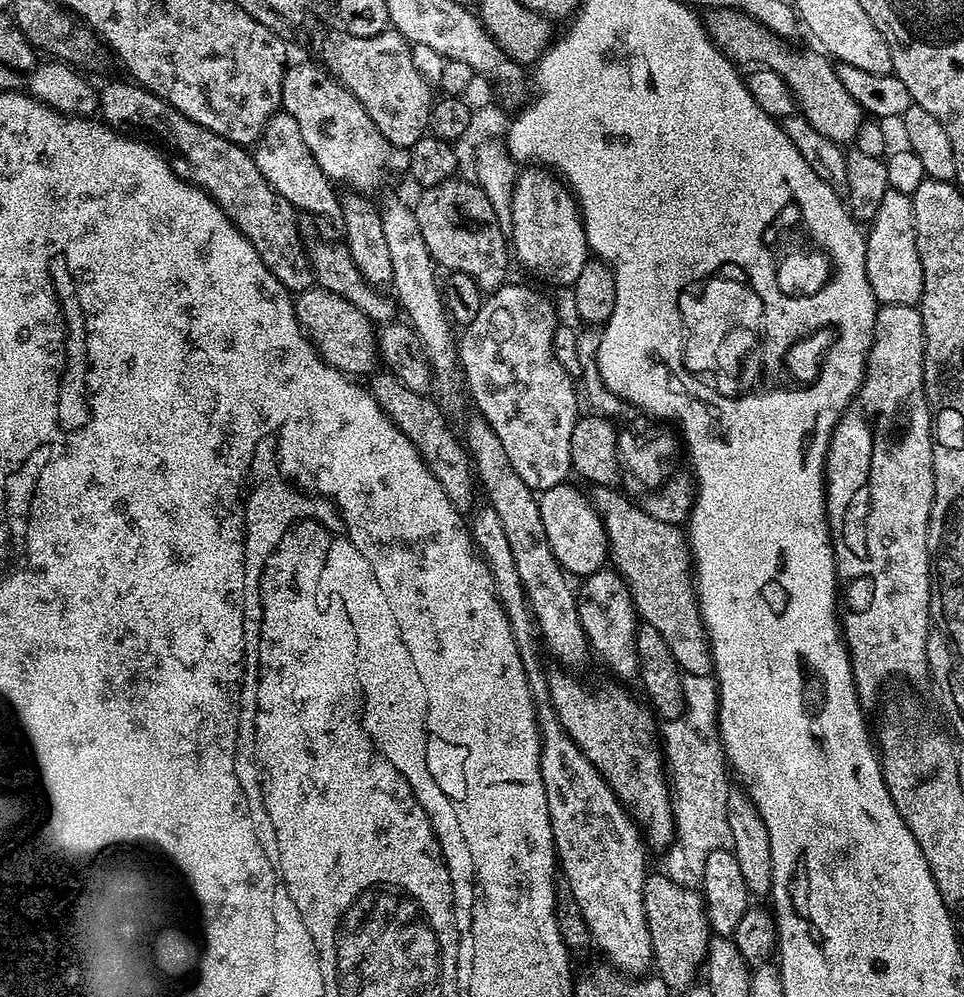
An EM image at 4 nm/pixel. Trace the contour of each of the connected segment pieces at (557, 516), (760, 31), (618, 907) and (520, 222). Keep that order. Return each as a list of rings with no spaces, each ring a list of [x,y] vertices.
[[[565,482],[543,489],[538,499],[546,542],[550,542],[550,550],[565,573],[572,578],[583,578],[605,567],[610,556],[608,535],[604,529],[604,519],[596,513],[587,495],[579,492],[572,482]]]
[[[713,8],[703,17],[703,22],[704,27],[708,29],[708,37],[729,60],[740,66],[753,60],[753,65],[777,72],[791,88],[799,111],[808,108],[804,119],[812,116],[810,124],[823,137],[839,144],[847,144],[846,142],[853,138],[852,122],[863,117],[864,112],[846,92],[834,73],[831,61],[821,51],[791,52],[781,37],[774,35],[769,28],[763,28],[761,24],[738,10]]]
[[[523,664],[526,678],[530,686],[532,702],[536,710],[536,727],[540,729],[540,770],[542,786],[546,790],[548,809],[550,810],[550,826],[552,839],[556,843],[558,868],[563,880],[574,892],[578,906],[581,907],[582,918],[591,932],[595,947],[600,947],[608,957],[607,963],[618,972],[633,978],[640,978],[653,967],[652,943],[650,930],[646,926],[646,916],[642,906],[642,890],[644,889],[644,848],[645,841],[638,831],[637,825],[630,819],[625,805],[616,799],[612,787],[601,776],[600,771],[592,765],[578,750],[578,746],[566,734],[562,722],[556,717],[552,708],[552,699],[548,693],[546,668],[541,664]]]
[[[544,168],[521,171],[513,189],[511,210],[513,228],[510,244],[515,257],[517,254],[530,271],[559,287],[568,288],[575,284],[590,253],[579,205],[567,185]]]

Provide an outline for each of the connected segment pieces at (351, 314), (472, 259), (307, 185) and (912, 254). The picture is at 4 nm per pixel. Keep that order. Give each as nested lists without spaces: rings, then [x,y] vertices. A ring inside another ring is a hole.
[[[320,285],[297,293],[294,300],[295,316],[316,352],[330,367],[344,375],[356,378],[370,376],[379,365],[378,334],[372,320],[366,318],[356,306]]]
[[[460,179],[443,180],[419,193],[420,201],[414,204],[418,227],[441,269],[468,274],[484,294],[495,292],[509,279],[506,233],[500,229],[494,209],[479,185],[471,179]]]
[[[285,112],[276,113],[268,120],[260,143],[252,153],[255,164],[272,188],[294,205],[297,211],[318,218],[328,216],[334,224],[339,223],[341,218],[339,195],[334,192],[333,183],[307,149],[306,142],[302,140],[302,134],[299,133],[298,122],[295,122],[294,118]]]
[[[890,187],[886,190],[886,194],[882,194],[882,203],[878,205],[874,218],[867,225],[864,245],[866,246],[864,255],[866,278],[877,301],[881,305],[919,305],[924,293],[924,271],[918,254],[911,195]]]

